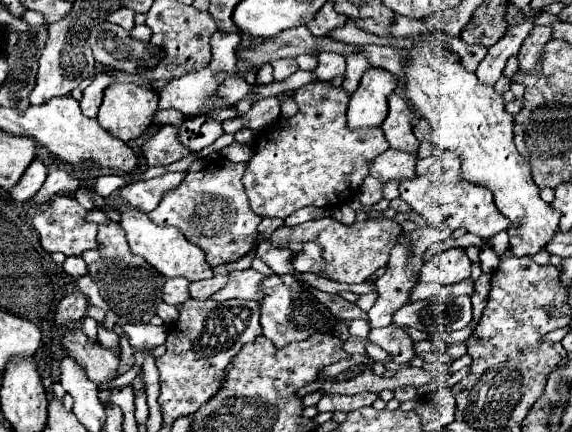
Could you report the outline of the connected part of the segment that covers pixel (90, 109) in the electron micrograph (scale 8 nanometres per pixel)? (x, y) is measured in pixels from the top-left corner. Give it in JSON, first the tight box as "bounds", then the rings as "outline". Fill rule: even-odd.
{"bounds":[81,75,111,117],"outline":[[[99,75],[85,91],[83,91],[83,99],[81,99],[81,111],[85,117],[97,117],[97,109],[101,105],[101,93],[103,89],[111,85],[111,79],[107,75]]]}

